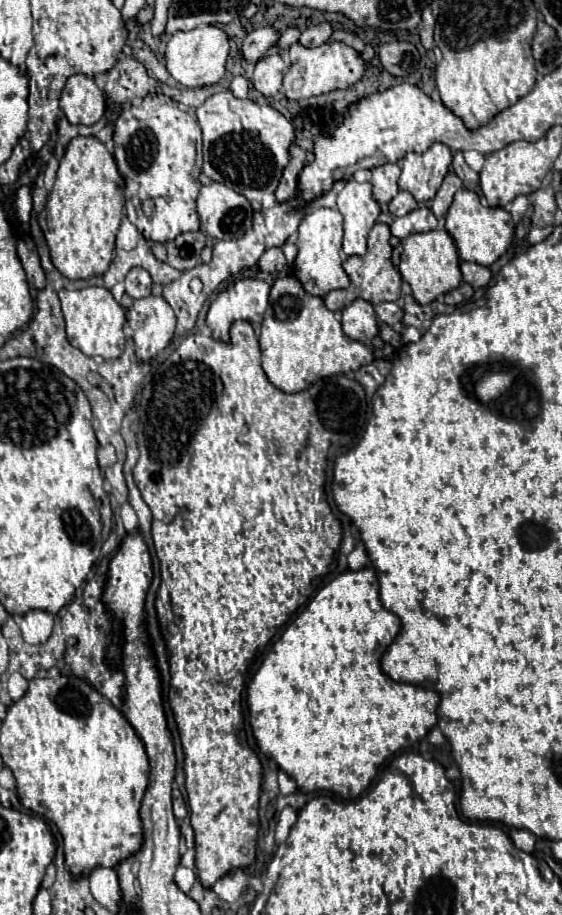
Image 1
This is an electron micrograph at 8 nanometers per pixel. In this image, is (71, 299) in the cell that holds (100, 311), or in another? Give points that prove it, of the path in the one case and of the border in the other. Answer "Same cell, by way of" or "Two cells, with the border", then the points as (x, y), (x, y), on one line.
Same cell, by way of (86, 303)

